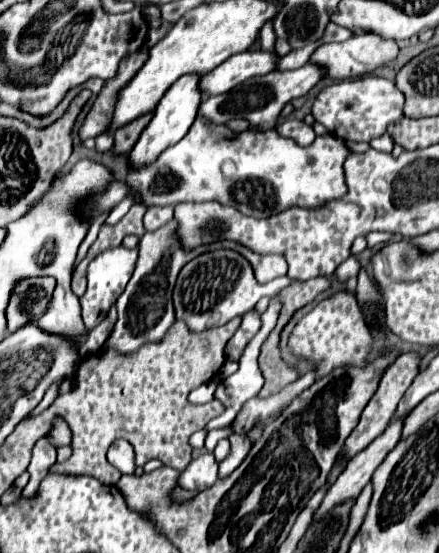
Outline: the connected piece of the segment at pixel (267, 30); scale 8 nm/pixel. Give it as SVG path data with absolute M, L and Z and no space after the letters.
M270 20L263 26L261 32L259 33L261 48L267 52L275 52L275 40L276 34L273 30L273 20Z

